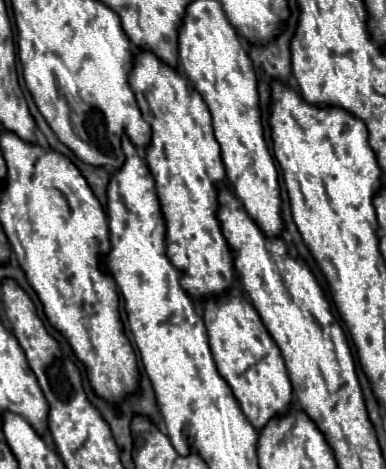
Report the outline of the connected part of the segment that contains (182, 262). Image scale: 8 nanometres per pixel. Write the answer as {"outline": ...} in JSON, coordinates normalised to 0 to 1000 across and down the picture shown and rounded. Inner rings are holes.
{"outline":[[[360,104],[345,117],[334,181],[370,249],[391,267],[391,301],[376,318],[381,352],[402,382],[402,407],[433,480],[433,548],[474,582],[469,608],[505,638],[567,629],[604,608],[604,539],[562,471],[562,399],[583,390],[583,356],[557,305],[547,245],[505,194],[505,181],[402,113]]]}

